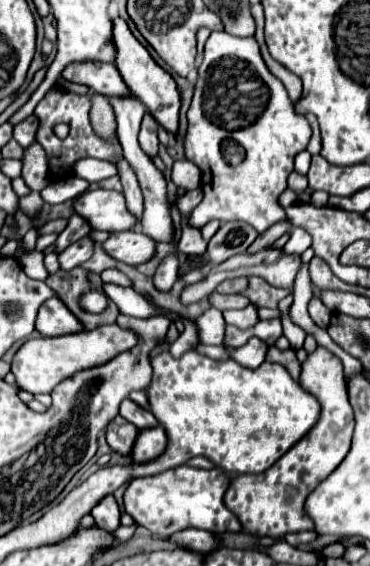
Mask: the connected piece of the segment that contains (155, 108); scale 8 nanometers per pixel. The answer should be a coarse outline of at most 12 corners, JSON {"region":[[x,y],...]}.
{"region":[[114,19],[116,67],[136,99],[172,135],[174,79]]}

